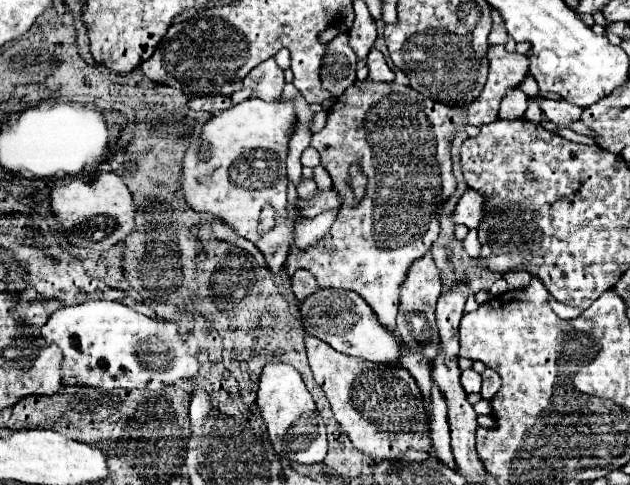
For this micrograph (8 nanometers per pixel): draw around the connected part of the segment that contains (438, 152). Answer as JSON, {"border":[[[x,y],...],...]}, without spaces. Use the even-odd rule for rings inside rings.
{"border":[[[489,46],[487,52],[489,60],[489,76],[487,84],[481,92],[481,96],[467,108],[449,108],[445,104],[433,102],[431,98],[421,96],[411,86],[401,86],[397,82],[373,82],[363,80],[355,82],[345,90],[343,96],[335,100],[335,104],[327,112],[327,124],[321,132],[313,134],[311,146],[319,150],[321,154],[321,166],[329,172],[333,180],[333,188],[343,198],[343,206],[339,210],[339,216],[325,238],[325,244],[317,244],[309,250],[297,250],[291,248],[289,260],[285,262],[285,268],[289,274],[293,274],[299,268],[307,268],[315,274],[321,288],[347,288],[355,290],[365,302],[373,308],[379,322],[385,324],[389,330],[397,332],[395,328],[395,316],[401,296],[401,286],[407,278],[409,266],[421,258],[433,242],[439,236],[439,212],[447,198],[453,196],[457,188],[457,180],[451,170],[451,142],[459,130],[463,130],[467,124],[483,126],[493,120],[497,120],[499,114],[499,102],[507,94],[507,90],[517,88],[523,78],[529,74],[529,58],[525,54],[507,52],[505,46]],[[351,164],[359,164],[365,178],[365,196],[353,204],[355,196],[349,186]]]}

